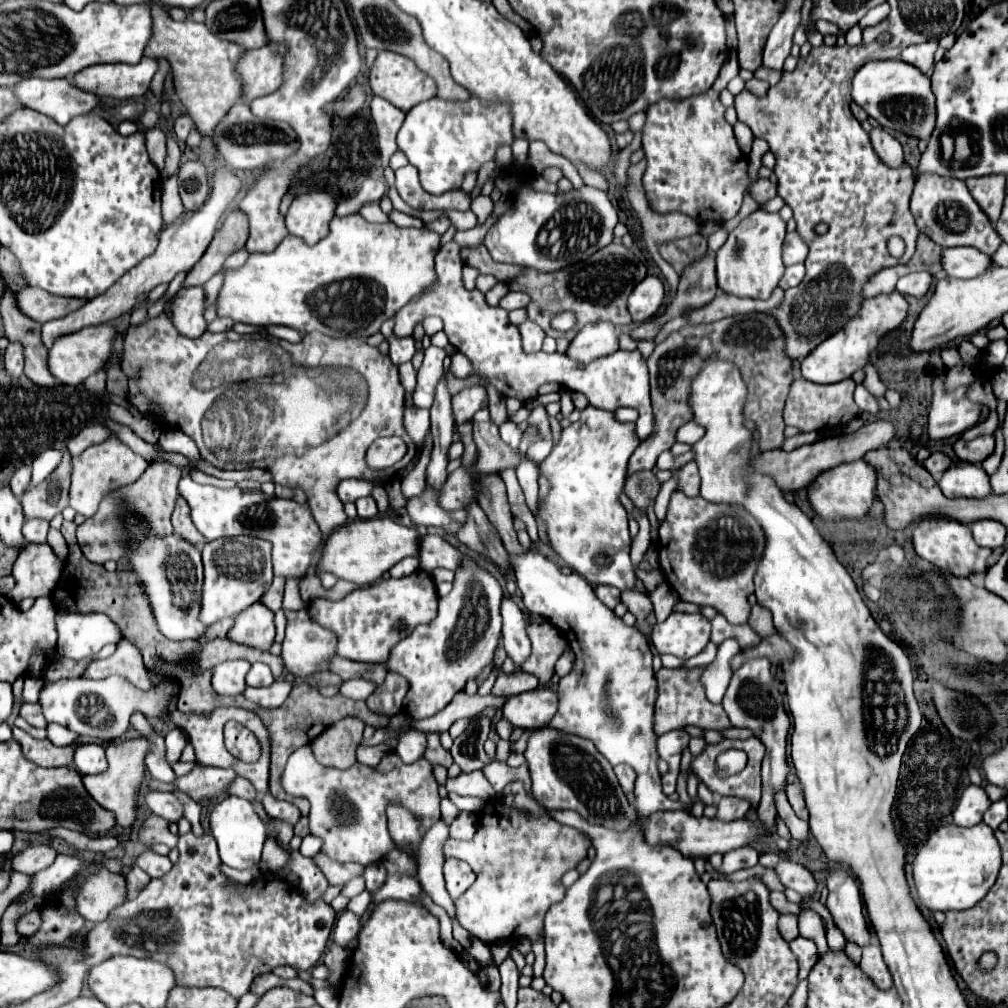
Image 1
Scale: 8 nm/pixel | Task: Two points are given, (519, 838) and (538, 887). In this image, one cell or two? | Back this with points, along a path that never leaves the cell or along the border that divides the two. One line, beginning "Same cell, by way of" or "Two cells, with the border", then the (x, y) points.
Same cell, by way of (528, 885)

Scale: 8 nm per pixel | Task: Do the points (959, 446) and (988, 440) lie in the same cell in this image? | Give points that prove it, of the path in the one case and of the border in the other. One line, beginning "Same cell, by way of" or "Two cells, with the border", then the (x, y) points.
Same cell, by way of (964, 453)

